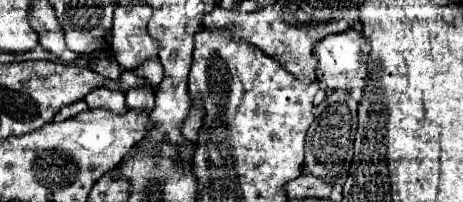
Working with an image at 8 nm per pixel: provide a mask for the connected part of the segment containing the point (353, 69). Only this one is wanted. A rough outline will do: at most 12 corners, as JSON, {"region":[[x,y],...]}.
{"region":[[356,32],[314,46],[316,78],[334,90],[364,88],[368,40]]}

